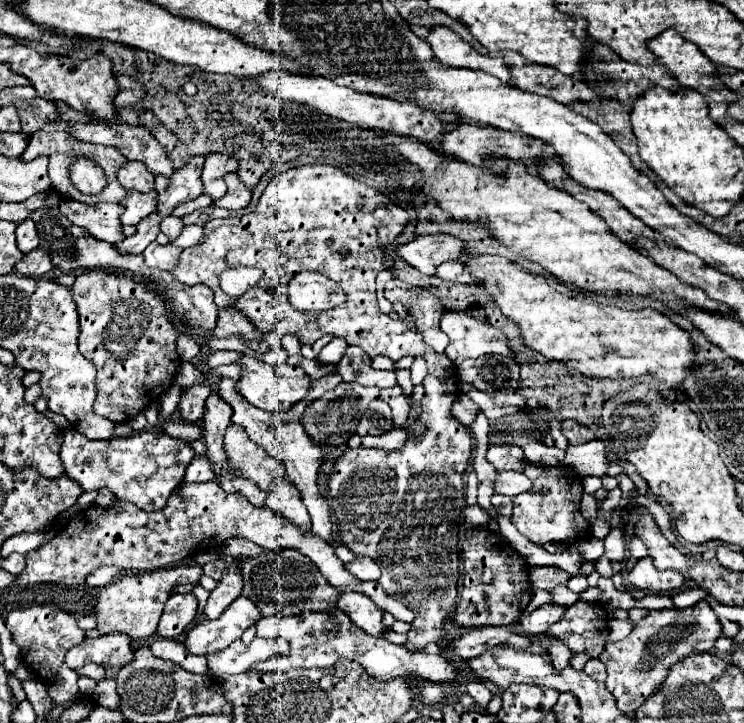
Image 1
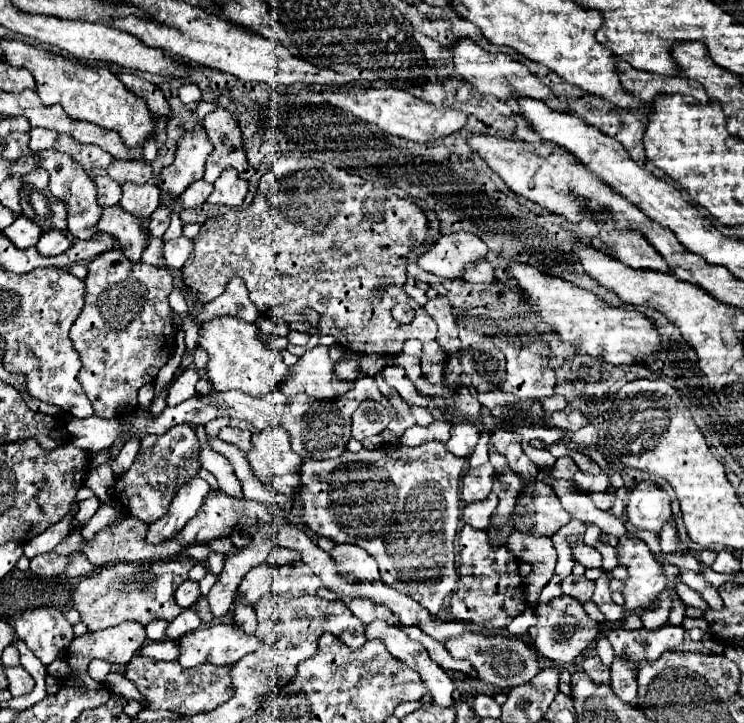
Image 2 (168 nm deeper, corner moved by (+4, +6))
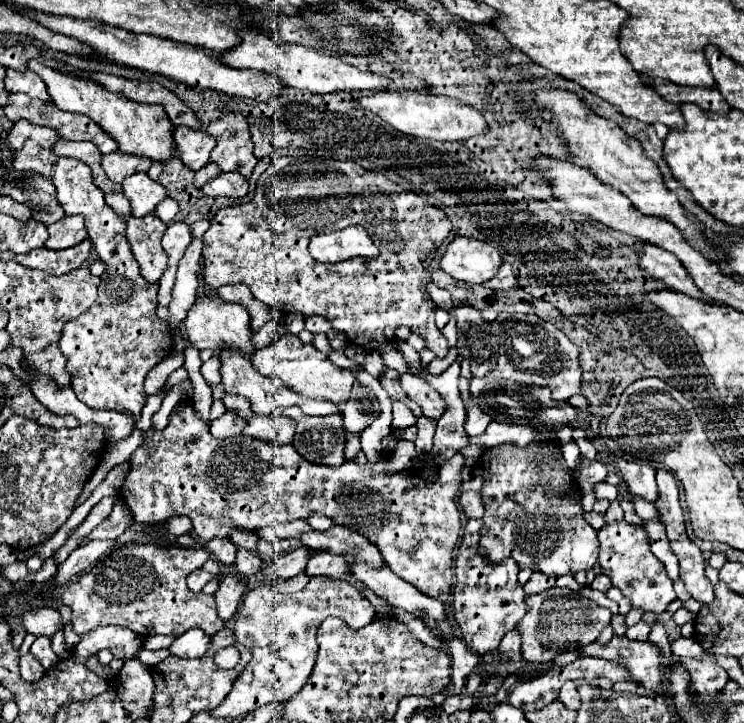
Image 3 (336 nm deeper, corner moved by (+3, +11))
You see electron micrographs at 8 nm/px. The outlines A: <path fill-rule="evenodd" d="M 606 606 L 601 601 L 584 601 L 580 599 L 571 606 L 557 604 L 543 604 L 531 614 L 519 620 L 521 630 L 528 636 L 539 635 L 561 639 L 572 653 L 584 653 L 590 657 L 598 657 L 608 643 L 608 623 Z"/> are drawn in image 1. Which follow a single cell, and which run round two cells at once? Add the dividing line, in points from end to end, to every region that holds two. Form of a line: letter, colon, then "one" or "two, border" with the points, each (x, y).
A: two, border (567, 607), (564, 614), (547, 629), (546, 635)

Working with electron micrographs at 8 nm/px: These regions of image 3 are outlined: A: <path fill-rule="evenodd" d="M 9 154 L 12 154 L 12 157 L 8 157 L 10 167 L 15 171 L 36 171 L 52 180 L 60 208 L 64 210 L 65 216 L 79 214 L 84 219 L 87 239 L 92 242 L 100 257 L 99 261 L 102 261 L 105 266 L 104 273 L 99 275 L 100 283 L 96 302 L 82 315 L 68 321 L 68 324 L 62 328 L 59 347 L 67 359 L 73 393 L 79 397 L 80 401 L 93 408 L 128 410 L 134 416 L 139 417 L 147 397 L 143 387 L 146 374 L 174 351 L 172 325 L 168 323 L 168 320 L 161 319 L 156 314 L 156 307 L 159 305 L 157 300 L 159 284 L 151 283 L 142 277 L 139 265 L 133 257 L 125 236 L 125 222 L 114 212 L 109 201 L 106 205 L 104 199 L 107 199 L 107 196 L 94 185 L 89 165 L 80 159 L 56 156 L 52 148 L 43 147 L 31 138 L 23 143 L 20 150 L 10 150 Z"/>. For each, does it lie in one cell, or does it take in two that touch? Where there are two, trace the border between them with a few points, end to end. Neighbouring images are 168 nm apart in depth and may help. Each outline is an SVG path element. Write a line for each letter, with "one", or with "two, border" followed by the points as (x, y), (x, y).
A: one

